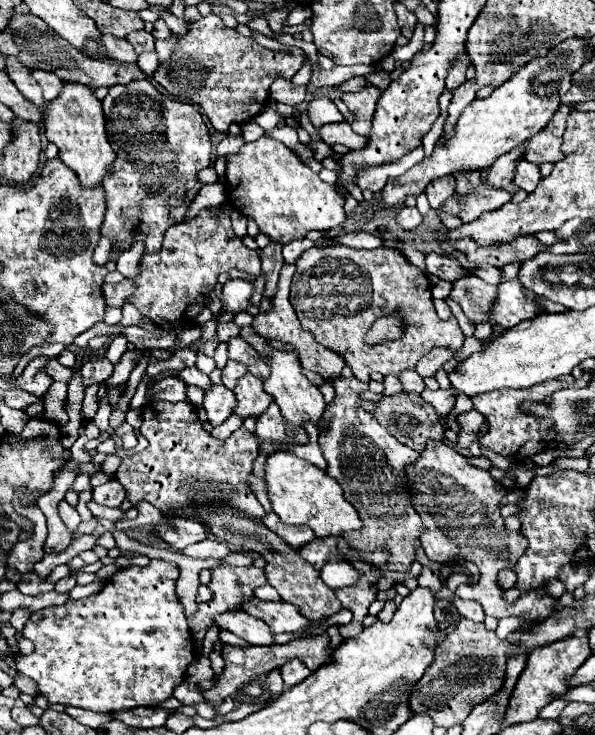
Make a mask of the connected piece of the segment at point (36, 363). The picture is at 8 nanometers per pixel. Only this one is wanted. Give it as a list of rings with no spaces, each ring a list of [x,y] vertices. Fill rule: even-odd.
[[[38,357],[28,363],[24,373],[18,379],[10,379],[10,383],[22,391],[28,391],[32,395],[44,395],[52,383],[52,377],[44,373],[44,367],[50,357]]]

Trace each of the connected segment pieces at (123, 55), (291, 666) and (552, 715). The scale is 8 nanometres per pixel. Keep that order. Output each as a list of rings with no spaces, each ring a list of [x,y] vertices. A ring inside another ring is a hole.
[[[100,35],[100,43],[104,47],[104,53],[110,59],[116,59],[116,61],[122,61],[122,63],[132,63],[132,61],[138,59],[132,45],[126,39],[116,39],[112,35]]]
[[[300,659],[288,661],[288,663],[282,667],[282,679],[284,679],[284,683],[286,683],[286,689],[302,683],[310,673],[312,673],[312,671],[310,671],[304,663],[300,663]]]
[[[552,701],[544,709],[540,709],[540,715],[538,717],[542,717],[542,719],[556,719],[564,705],[566,705],[566,701]]]

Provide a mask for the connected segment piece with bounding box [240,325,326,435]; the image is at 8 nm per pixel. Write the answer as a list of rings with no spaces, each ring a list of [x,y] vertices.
[[[250,325],[240,327],[240,337],[246,339],[246,341],[262,355],[262,359],[264,359],[264,361],[268,363],[268,367],[270,367],[270,375],[264,379],[264,391],[274,397],[274,401],[278,403],[284,419],[288,421],[288,431],[286,431],[286,433],[292,435],[292,427],[302,427],[302,421],[306,421],[306,419],[310,419],[310,421],[314,421],[314,423],[318,425],[326,403],[324,403],[324,399],[322,399],[320,389],[302,373],[302,363],[300,363],[300,359],[298,359],[298,355],[292,353],[292,351],[274,349],[274,347],[270,345],[270,341],[264,339],[264,337],[260,337],[260,333],[254,331]]]

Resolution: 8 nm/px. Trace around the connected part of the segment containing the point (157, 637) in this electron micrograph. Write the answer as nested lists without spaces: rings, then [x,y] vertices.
[[[150,559],[146,567],[128,567],[116,571],[104,589],[60,607],[48,607],[34,613],[24,637],[36,647],[32,655],[16,655],[16,667],[38,683],[40,693],[50,703],[74,705],[100,713],[118,713],[134,707],[154,707],[172,697],[176,685],[184,681],[184,673],[194,659],[194,643],[184,617],[184,607],[176,595],[178,565],[164,559]]]

